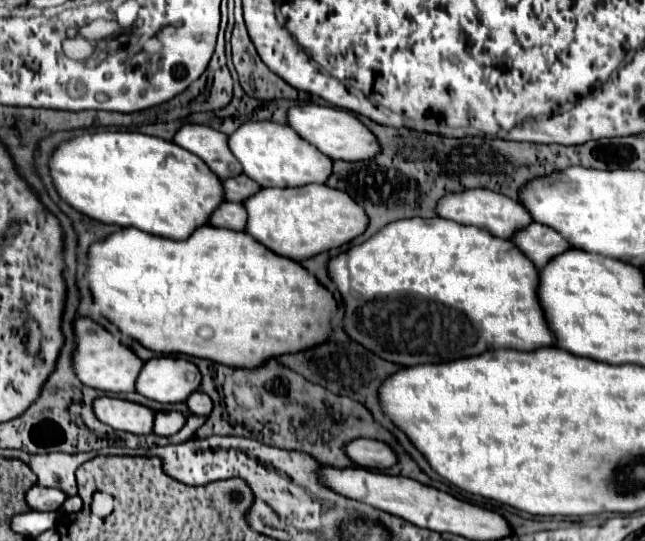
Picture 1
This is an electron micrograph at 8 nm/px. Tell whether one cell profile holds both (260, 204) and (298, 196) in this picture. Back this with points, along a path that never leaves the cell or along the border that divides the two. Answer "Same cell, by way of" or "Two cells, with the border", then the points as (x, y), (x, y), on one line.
Same cell, by way of (280, 207)

